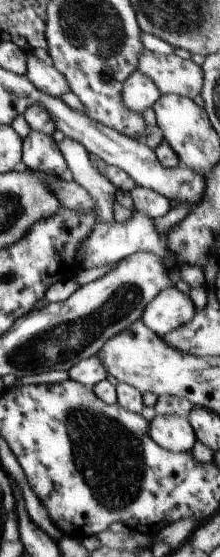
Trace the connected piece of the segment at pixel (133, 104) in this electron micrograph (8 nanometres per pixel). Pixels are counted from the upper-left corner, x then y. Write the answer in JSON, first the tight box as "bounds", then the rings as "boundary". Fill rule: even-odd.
{"bounds":[123,70,160,114],"boundary":[[[139,70],[132,73],[124,83],[123,103],[135,112],[142,114],[148,107],[153,107],[160,97],[154,81]]]}

